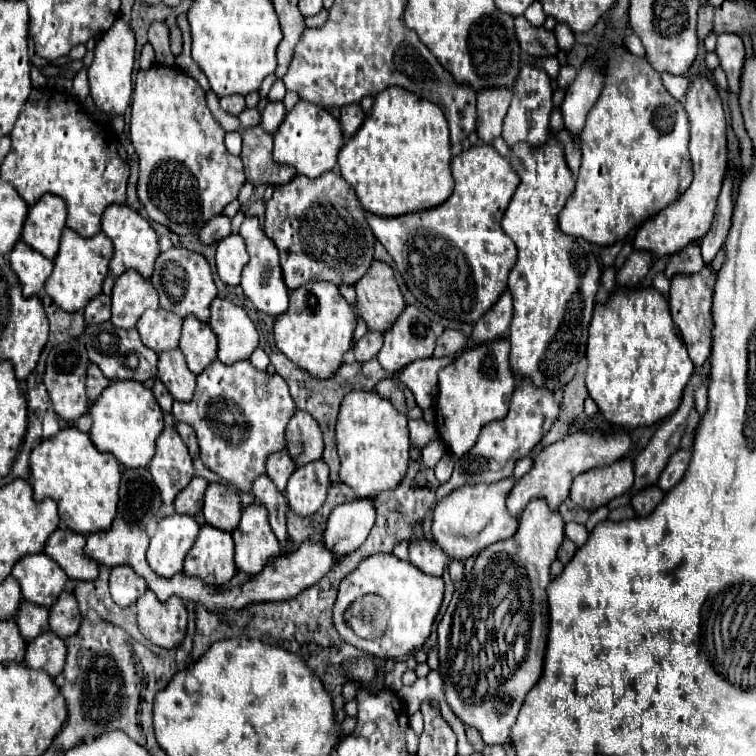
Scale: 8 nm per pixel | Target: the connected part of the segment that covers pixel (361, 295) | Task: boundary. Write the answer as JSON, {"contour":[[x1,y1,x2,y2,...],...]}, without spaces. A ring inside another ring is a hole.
{"contour":[[374,261,368,273,354,285,358,295,358,315,366,321,370,331,388,329,404,311,404,297,394,279,394,271,384,261]]}

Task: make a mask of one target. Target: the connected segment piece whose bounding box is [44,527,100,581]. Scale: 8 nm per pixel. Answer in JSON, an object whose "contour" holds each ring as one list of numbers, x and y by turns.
{"contour":[[56,529,48,543,46,555,50,555,70,579,74,581,94,581,100,573,98,563,84,555,84,541,86,537,80,533,72,533,70,529]]}

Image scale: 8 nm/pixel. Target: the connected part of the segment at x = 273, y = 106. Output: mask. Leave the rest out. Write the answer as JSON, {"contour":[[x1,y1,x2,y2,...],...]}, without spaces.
{"contour":[[272,101,266,105,266,109,262,111,262,129,268,133,276,133,276,129,280,127,280,123,284,121,286,109,282,101]]}

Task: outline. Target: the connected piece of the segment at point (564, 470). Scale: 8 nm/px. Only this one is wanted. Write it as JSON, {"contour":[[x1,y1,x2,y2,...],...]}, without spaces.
{"contour":[[596,429,596,433,584,433,584,431,576,431,572,435,566,435,564,439,548,445,542,449,542,453,536,457,536,463,532,467,530,473,526,473,510,491,508,495,508,511,514,517,520,517,520,513,524,511,524,507,532,501,532,499,544,499,548,503,550,509,558,509,560,503,568,497,570,493,570,485,574,481,576,475,594,469,594,467,602,467,602,465,612,465,624,457,630,455,630,451,634,449,634,441,628,433,624,431,614,431,614,433,600,433]]}

